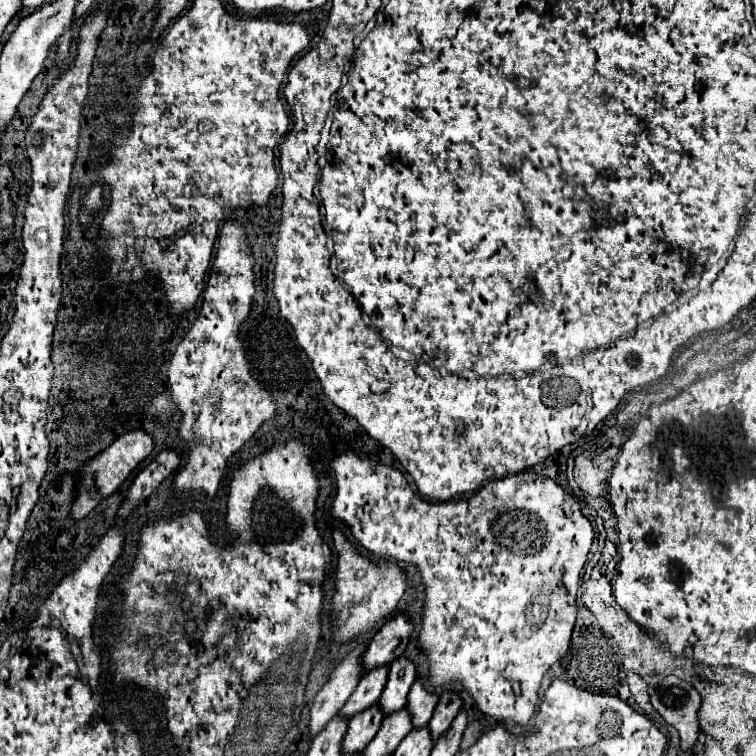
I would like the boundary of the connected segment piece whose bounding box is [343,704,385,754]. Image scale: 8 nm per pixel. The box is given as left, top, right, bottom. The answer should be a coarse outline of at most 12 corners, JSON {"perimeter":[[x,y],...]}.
{"perimeter":[[379,704],[349,720],[343,754],[365,750],[385,712]]}

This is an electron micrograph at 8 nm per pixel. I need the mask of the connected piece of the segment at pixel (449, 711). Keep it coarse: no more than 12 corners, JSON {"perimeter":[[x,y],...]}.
{"perimeter":[[441,692],[439,704],[429,722],[437,740],[459,714],[461,696]]}

